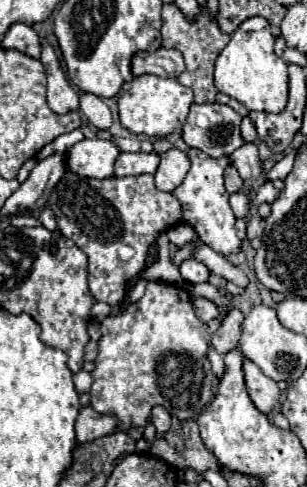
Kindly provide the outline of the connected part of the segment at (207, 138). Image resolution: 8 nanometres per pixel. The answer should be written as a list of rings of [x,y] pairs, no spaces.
[[[191,104],[191,112],[183,124],[183,140],[187,142],[189,148],[199,148],[207,152],[211,158],[219,156],[229,156],[233,154],[239,146],[243,146],[243,138],[239,136],[239,126],[241,126],[241,116],[225,104]]]

